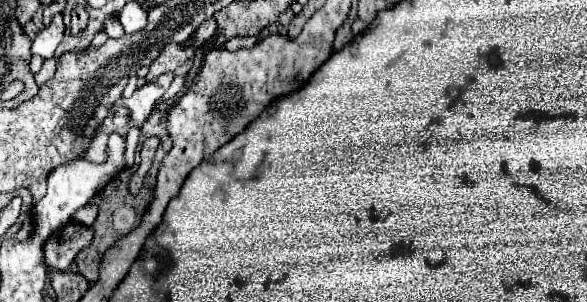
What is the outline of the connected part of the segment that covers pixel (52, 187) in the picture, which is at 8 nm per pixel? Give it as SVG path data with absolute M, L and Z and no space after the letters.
M112 133L108 139L107 163L93 164L93 162L83 160L83 158L73 158L71 162L55 168L47 176L47 194L39 200L39 204L33 206L35 234L39 234L39 236L51 236L59 228L63 228L63 224L67 224L73 218L73 212L77 208L81 208L83 204L87 204L97 192L101 192L101 188L109 180L115 178L115 174L123 170L125 150L126 138L123 138L117 133Z

